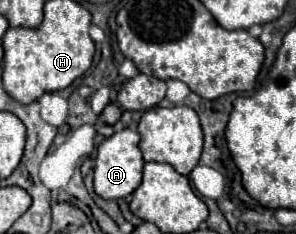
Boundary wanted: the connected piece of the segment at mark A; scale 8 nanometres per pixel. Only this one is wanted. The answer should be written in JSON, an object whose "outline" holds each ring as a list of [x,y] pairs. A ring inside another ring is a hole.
{"outline":[[[123,128],[115,132],[111,138],[105,138],[97,148],[95,158],[95,192],[105,200],[117,200],[129,196],[141,184],[141,170],[143,170],[143,152],[139,148],[141,136],[131,128]]]}

